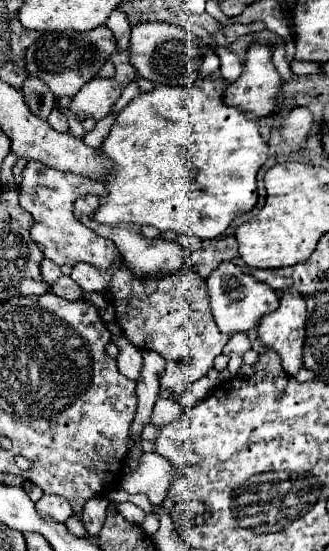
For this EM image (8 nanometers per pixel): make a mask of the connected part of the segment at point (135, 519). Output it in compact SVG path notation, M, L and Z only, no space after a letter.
M111 502L111 506L113 506L125 520L131 520L133 524L139 524L139 522L145 518L145 512L143 512L139 506L131 504L131 502Z

